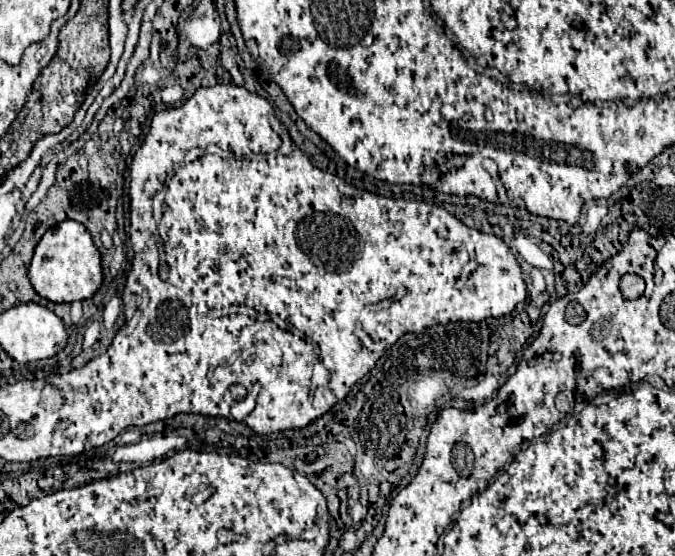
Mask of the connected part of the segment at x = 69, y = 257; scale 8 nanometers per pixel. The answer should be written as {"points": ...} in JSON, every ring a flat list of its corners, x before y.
{"points":[[65,220,49,228,35,248,29,278,35,292,51,302,75,302,91,298,103,282,103,268,101,254,89,230,75,220]]}

